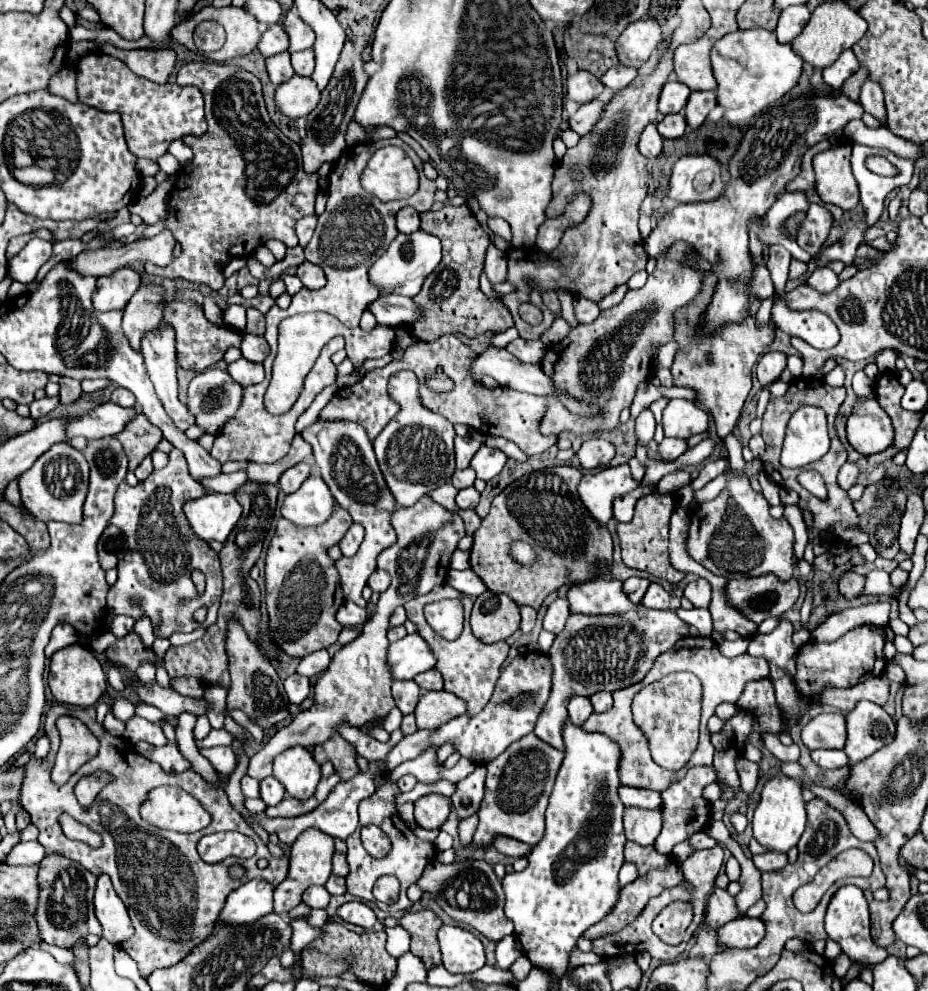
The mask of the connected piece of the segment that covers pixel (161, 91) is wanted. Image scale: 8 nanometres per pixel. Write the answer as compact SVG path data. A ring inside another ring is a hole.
M92 51L78 59L76 63L76 89L78 101L96 107L100 111L116 111L122 117L128 149L136 157L158 159L168 151L168 145L174 139L186 135L204 135L204 101L202 93L196 87L180 85L158 85L152 83L128 67L122 61L108 57L100 51Z

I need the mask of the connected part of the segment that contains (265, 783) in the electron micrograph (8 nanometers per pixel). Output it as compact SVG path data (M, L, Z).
M266 777L260 781L260 797L266 805L278 805L284 799L284 785L276 777Z

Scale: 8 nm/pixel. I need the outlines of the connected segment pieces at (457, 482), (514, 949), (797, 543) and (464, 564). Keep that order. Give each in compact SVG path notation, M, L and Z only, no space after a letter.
M472 467L464 469L464 471L454 471L452 475L452 485L456 489L466 489L466 487L472 487L474 485L474 479L476 479L476 473Z
M508 935L496 945L496 967L508 969L520 955L522 955L522 947L518 945L518 939L514 935Z
M786 505L782 515L794 529L794 557L804 559L804 519L798 505Z
M456 549L456 551L452 553L450 567L452 567L452 569L468 569L468 567L470 567L470 553Z

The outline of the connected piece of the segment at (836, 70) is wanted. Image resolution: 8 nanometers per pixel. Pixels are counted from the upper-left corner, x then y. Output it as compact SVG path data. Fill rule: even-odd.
M846 49L832 65L828 65L826 69L822 69L822 77L824 81L832 87L832 89L840 89L842 83L852 75L856 73L860 67L856 55L852 53L852 49Z

